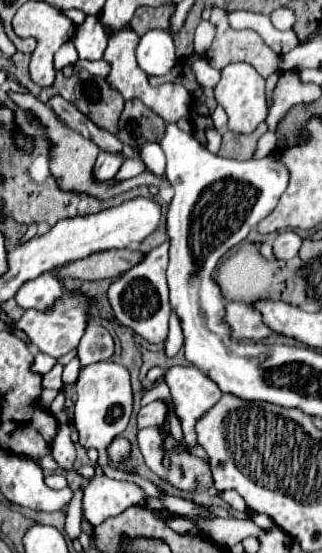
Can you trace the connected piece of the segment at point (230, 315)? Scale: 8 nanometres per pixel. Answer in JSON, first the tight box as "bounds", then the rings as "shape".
{"bounds":[226,302,278,340],"shape":[[[226,302],[226,320],[232,328],[234,338],[248,338],[248,340],[266,340],[270,336],[278,336],[274,330],[264,326],[260,312],[244,302]]]}

